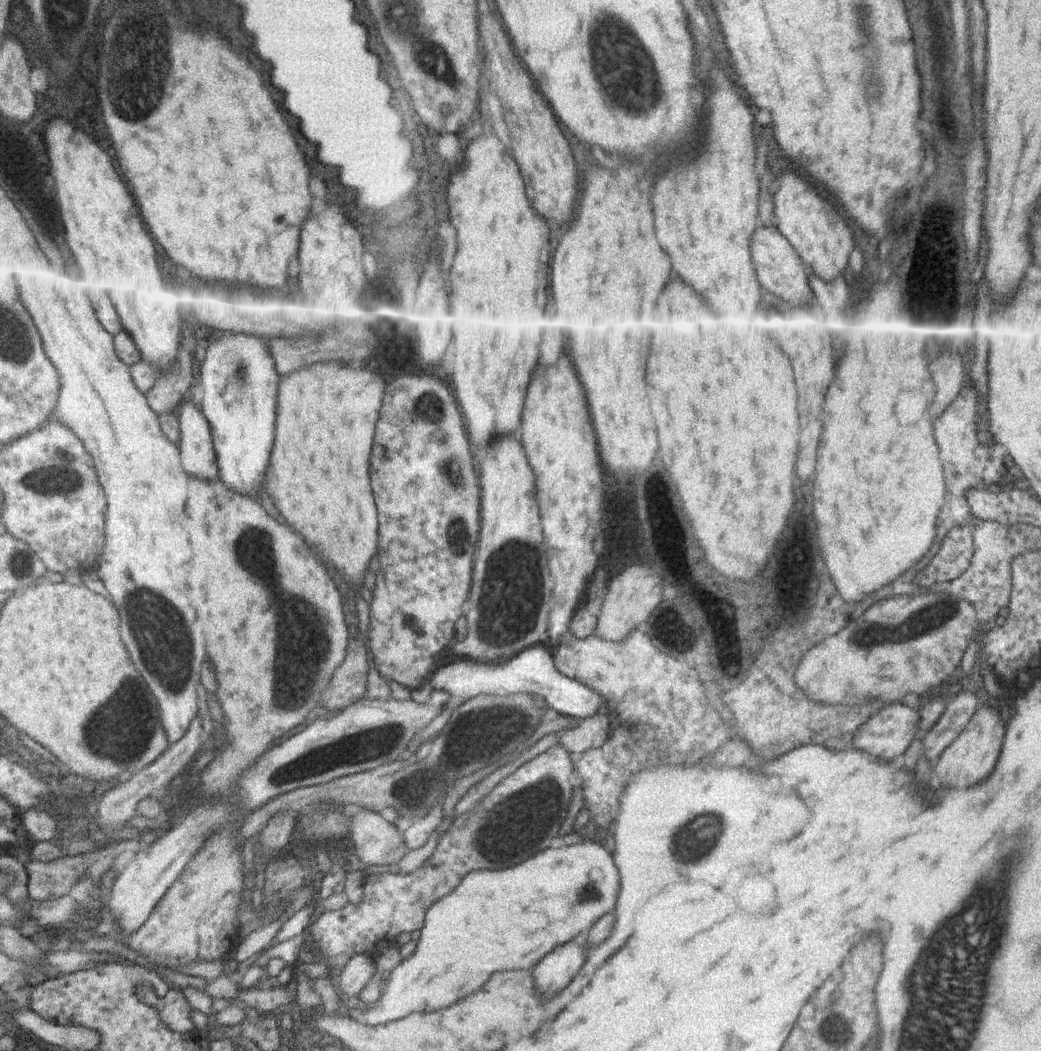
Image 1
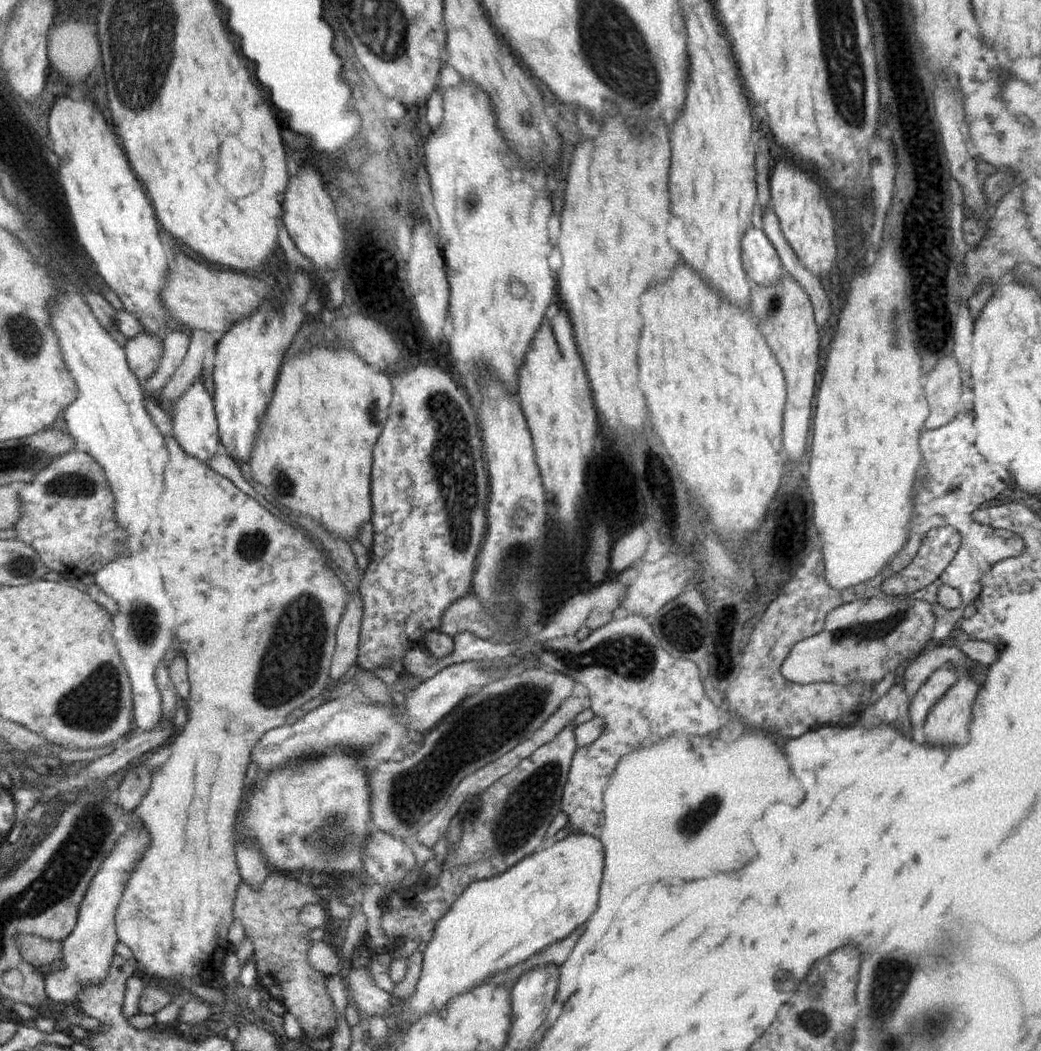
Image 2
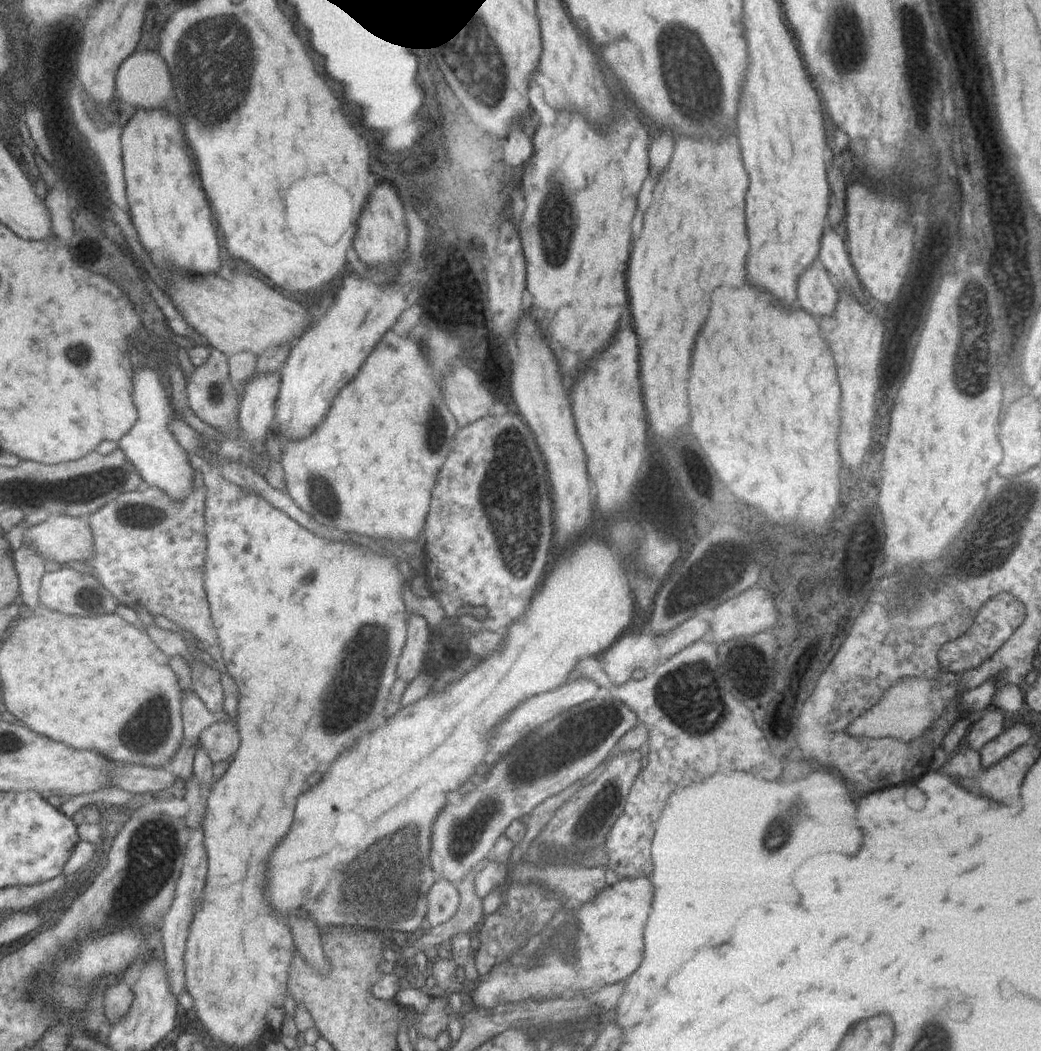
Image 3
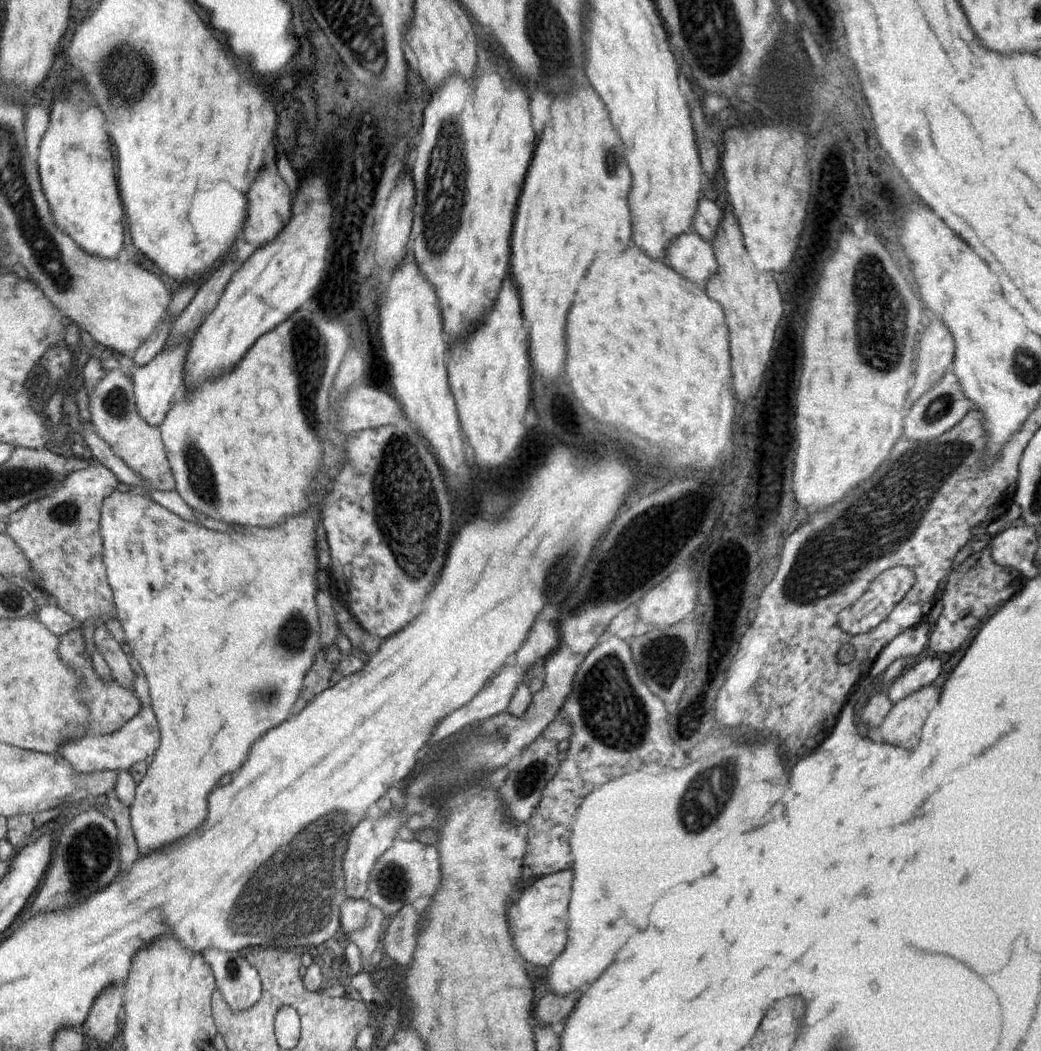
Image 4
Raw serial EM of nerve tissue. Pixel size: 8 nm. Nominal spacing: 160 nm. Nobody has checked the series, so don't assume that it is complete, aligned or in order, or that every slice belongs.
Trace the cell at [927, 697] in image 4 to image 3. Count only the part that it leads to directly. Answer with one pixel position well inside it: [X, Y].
[1003, 781]

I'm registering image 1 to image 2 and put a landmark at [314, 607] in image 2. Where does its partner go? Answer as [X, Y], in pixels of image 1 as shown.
[323, 614]

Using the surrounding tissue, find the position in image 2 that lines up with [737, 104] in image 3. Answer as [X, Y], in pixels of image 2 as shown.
[652, 58]

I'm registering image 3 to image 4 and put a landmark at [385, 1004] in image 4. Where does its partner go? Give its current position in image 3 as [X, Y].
[475, 1006]

